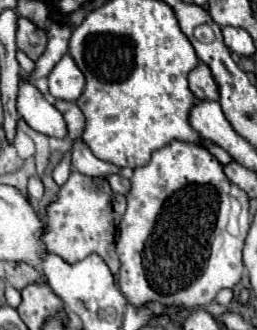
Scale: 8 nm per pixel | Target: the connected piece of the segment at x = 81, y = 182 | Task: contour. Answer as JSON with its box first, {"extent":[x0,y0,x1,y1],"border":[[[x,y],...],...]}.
{"extent":[43,171,125,271],"border":[[[73,171],[69,181],[61,187],[59,199],[47,207],[47,231],[43,233],[43,245],[47,251],[55,251],[67,263],[77,263],[91,253],[103,255],[111,271],[119,271],[119,257],[115,253],[115,243],[119,239],[119,223],[125,213],[125,199],[117,197],[107,179],[87,177]]]}

